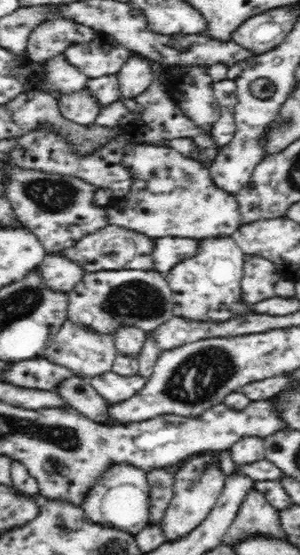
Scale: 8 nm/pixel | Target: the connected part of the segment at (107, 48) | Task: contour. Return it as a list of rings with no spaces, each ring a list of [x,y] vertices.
[[[98,33],[96,38],[86,44],[68,47],[62,53],[64,58],[92,79],[117,74],[131,57],[131,50],[105,33]]]

